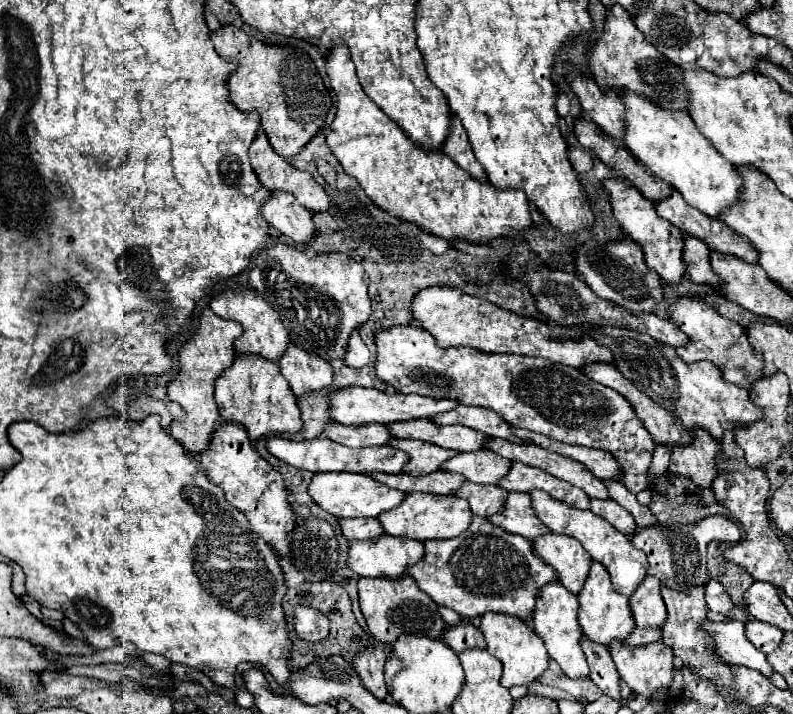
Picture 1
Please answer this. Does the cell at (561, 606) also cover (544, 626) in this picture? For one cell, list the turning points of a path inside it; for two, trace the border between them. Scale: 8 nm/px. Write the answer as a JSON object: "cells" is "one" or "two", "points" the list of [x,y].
{"cells":"one","points":[[553,614]]}

